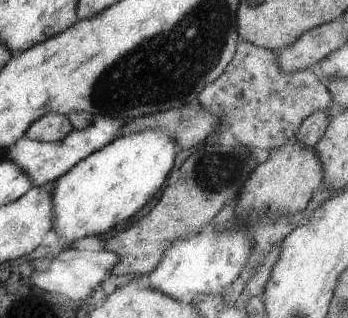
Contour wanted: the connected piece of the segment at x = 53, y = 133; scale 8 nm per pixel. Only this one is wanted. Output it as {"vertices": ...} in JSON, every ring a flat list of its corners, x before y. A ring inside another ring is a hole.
{"vertices":[[47,112,33,120,23,132,26,138,35,141,44,141,45,143,62,140,71,130,67,115,57,112]]}

